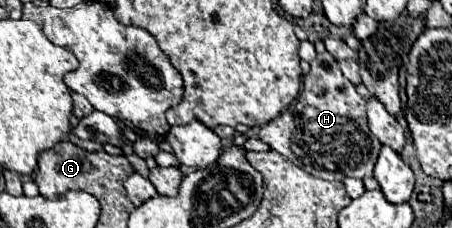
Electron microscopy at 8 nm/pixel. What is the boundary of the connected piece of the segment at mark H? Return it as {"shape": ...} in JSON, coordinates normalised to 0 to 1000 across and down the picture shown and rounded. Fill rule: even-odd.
{"shape":[[[723,224],[688,268],[688,320],[675,329],[670,399],[653,461],[622,496],[622,513],[586,539],[573,566],[573,610],[657,732],[719,794],[821,776],[843,662],[838,610],[812,557],[808,434],[790,408],[785,373],[759,338],[741,250]]]}

